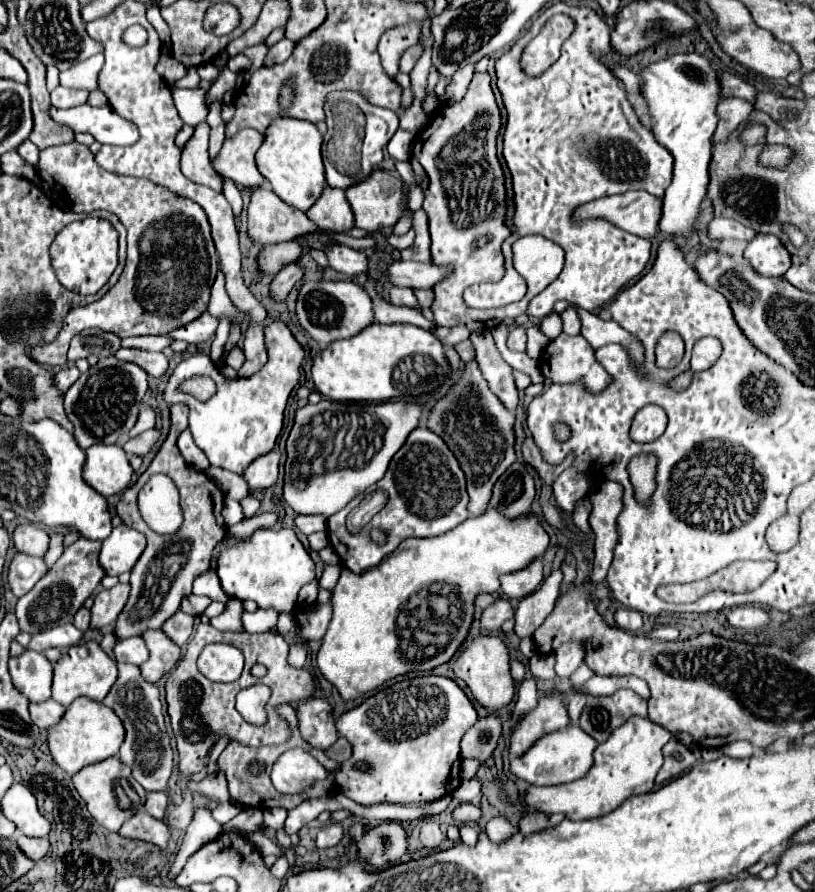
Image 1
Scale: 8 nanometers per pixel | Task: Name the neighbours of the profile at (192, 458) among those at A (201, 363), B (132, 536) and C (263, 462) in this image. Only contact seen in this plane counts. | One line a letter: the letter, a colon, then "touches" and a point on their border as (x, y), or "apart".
A: touches (199, 446)
B: apart
C: apart

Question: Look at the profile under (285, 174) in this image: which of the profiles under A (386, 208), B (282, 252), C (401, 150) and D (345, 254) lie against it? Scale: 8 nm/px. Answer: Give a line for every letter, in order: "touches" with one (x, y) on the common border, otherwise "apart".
A: apart
B: apart
C: apart
D: apart

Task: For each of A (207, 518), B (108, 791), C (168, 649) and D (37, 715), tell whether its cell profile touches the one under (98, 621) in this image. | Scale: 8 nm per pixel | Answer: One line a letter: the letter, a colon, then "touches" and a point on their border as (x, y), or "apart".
A: touches (125, 604)
B: apart
C: apart
D: apart

